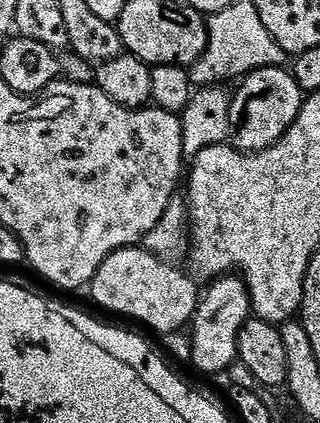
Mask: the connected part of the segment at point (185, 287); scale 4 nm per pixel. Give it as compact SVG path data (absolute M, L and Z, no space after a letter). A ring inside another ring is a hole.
M145 246L125 247L116 253L109 255L100 265L100 269L95 273L94 279L88 284L88 292L106 311L111 311L114 315L127 315L130 319L139 319L146 327L151 327L154 331L163 331L170 335L173 331L178 331L182 326L193 320L194 311L198 308L200 298L200 287L197 287L184 272L173 262L160 259L147 251Z

